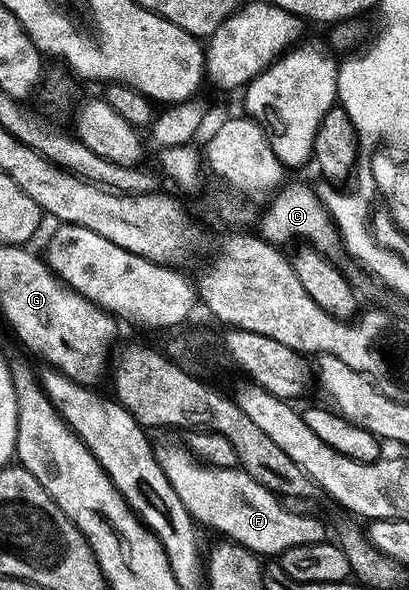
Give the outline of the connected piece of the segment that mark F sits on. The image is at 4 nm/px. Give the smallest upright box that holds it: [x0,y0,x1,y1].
[155,445,329,559]

